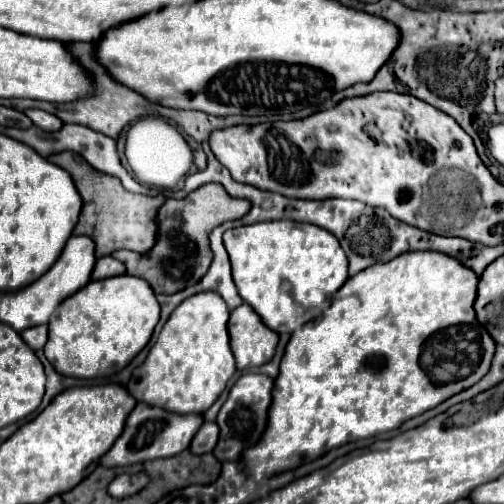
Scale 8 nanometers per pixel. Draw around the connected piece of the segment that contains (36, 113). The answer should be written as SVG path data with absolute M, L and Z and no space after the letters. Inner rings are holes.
M27 109L25 115L27 115L37 127L41 127L41 129L45 129L45 131L59 131L59 127L63 127L63 123L61 123L55 115L51 115L51 113L47 113L47 111L41 111L41 109Z

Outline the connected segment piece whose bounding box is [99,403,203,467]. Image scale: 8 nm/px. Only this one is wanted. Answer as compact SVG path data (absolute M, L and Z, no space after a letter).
M137 403L137 407L127 417L125 429L113 447L101 457L103 467L125 467L133 463L143 463L159 457L173 457L191 445L191 439L203 425L203 415L171 415L161 411L161 407L147 407L147 403Z

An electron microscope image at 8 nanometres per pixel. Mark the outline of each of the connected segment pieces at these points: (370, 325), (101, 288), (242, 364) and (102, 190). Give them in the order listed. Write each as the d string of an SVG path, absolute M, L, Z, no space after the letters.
M409 251L407 255L399 255L399 259L391 259L391 263L379 263L375 267L367 267L359 271L359 275L349 277L347 283L335 293L335 303L321 315L321 319L315 319L311 323L305 323L291 335L291 341L287 343L285 355L281 359L281 371L279 377L275 379L273 387L273 403L269 411L269 423L267 429L257 445L251 449L245 449L243 453L243 463L245 463L245 473L253 477L267 477L275 475L281 471L295 469L303 463L309 463L321 455L325 455L331 447L339 447L343 443L355 441L355 439L365 439L365 437L375 437L379 433L391 431L399 427L403 421L421 415L445 399L461 393L463 389L469 389L475 385L479 379L485 377L485 373L491 367L491 359L495 353L495 341L487 333L487 329L475 319L475 297L477 297L477 285L479 285L479 275L475 271L469 271L469 267L463 267L457 259L451 259L449 255L439 255L439 251Z
M115 275L111 279L89 281L75 295L67 297L49 321L49 363L69 377L95 379L109 377L131 363L149 343L159 321L159 303L143 279Z
M247 303L231 311L229 337L237 369L251 369L271 361L279 341L279 335L263 325L259 315Z
M63 151L47 157L55 165L63 167L71 177L73 183L83 199L83 209L79 215L79 223L75 227L75 235L87 235L95 243L95 257L111 255L117 249L131 249L135 253L147 253L155 245L155 215L159 207L163 205L165 197L147 197L147 195L135 195L123 189L119 179L111 175L103 175L101 171L95 171L81 155L75 155L73 151Z

